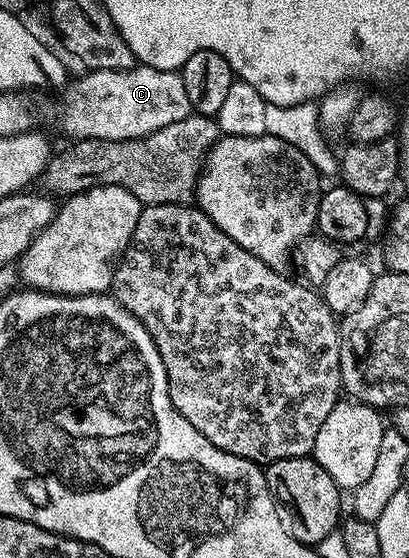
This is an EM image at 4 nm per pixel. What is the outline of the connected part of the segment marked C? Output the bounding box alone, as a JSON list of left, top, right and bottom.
[58,63,192,141]

